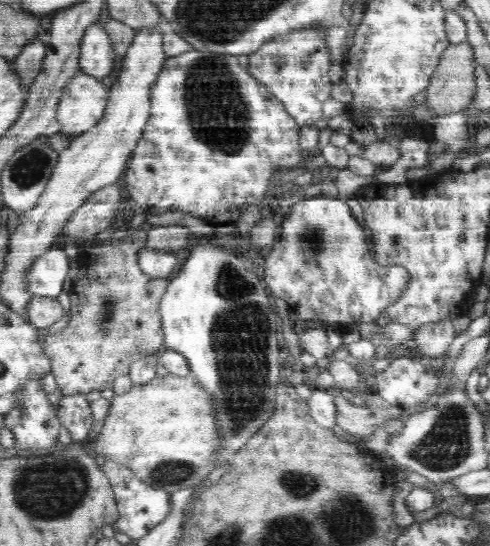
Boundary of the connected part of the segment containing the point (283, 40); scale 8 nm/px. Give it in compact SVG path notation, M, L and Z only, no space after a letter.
M306 27L302 31L278 35L248 55L247 71L284 104L286 111L300 127L317 126L325 119L323 103L331 97L333 83L328 78L332 61L326 38L325 31L317 27Z

